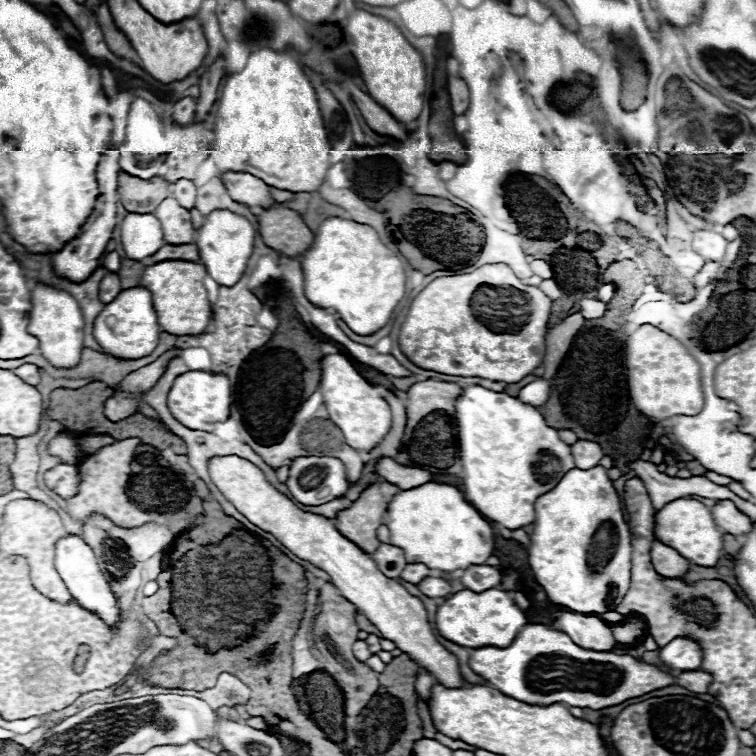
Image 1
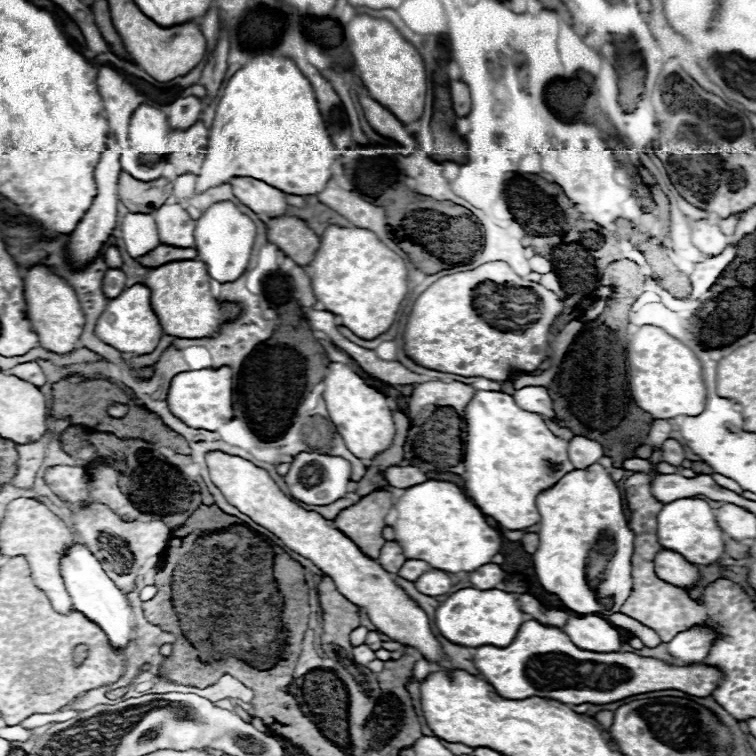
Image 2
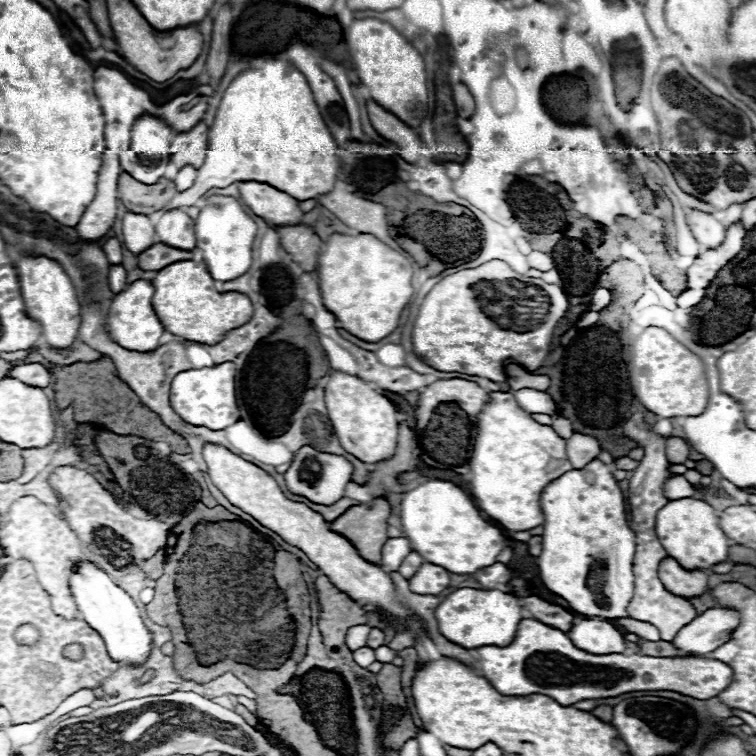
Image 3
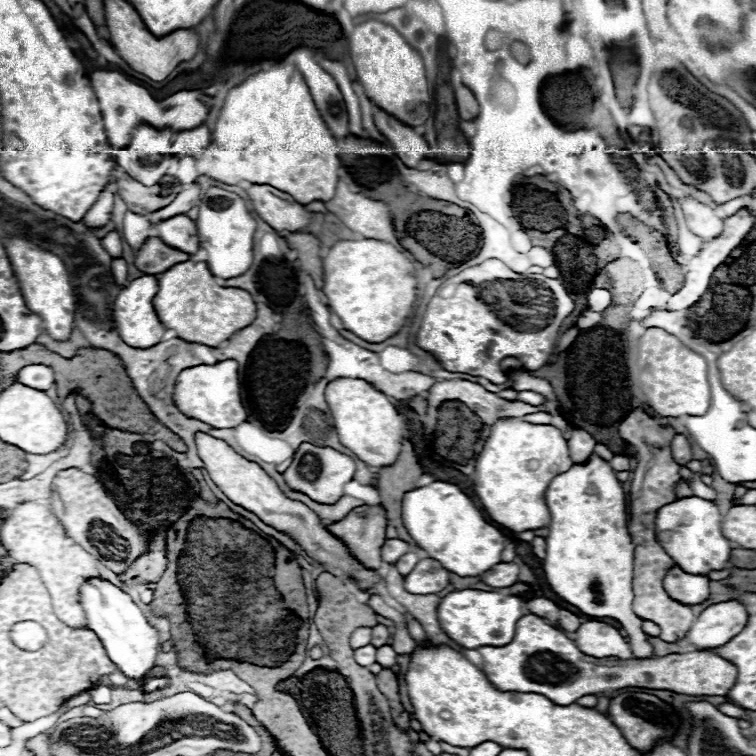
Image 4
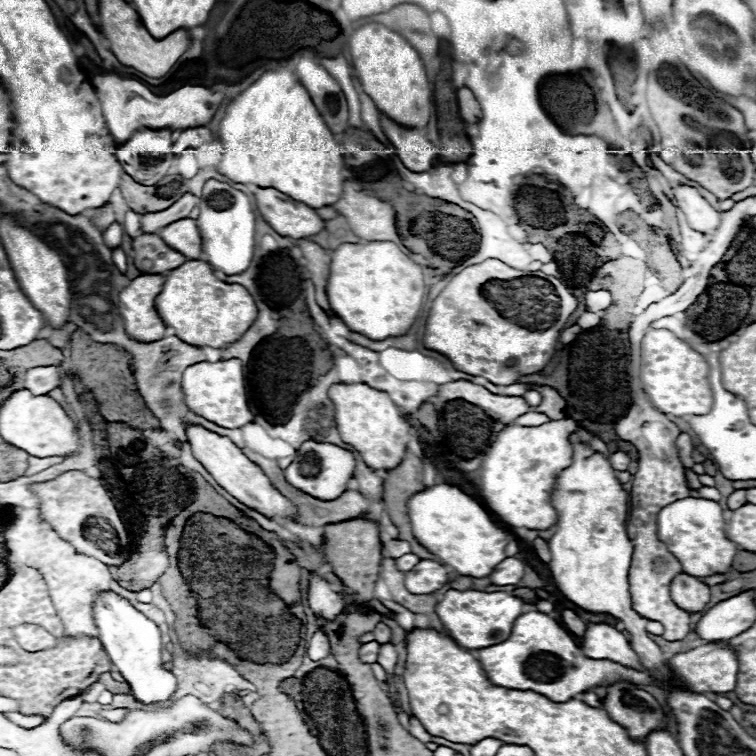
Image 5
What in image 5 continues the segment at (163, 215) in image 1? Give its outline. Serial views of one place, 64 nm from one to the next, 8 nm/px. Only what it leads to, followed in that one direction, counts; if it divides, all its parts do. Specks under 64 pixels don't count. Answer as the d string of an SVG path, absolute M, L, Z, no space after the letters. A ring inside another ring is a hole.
M192 218L178 220L162 230L158 230L158 236L170 246L176 248L176 252L184 252L188 260L198 260L202 254L202 240L200 230Z

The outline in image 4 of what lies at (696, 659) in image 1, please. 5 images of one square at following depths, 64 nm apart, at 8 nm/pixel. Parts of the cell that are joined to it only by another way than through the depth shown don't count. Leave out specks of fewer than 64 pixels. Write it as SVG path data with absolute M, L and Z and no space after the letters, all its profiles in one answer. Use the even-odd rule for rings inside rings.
M728 600L708 606L688 630L686 640L696 648L718 648L740 634L748 622L748 610L740 600Z

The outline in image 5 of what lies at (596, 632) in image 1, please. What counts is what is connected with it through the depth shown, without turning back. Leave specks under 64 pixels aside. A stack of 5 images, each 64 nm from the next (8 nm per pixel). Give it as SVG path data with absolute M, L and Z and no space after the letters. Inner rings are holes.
M608 624L588 626L586 636L580 640L580 648L584 656L592 660L612 660L626 668L644 668L628 638Z

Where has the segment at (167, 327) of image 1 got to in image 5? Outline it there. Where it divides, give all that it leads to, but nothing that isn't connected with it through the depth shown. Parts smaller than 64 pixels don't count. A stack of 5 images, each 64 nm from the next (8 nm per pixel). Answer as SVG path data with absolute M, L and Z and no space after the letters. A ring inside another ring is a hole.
M188 260L166 274L162 292L156 296L156 310L166 326L176 330L176 336L196 348L226 348L244 336L258 316L258 306L250 292L240 284L226 284L214 276L208 262Z

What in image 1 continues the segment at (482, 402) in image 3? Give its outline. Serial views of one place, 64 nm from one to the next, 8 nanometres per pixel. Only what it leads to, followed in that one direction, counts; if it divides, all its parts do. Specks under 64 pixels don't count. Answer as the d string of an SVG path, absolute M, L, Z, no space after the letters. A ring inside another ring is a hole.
M418 382L406 392L406 414L408 428L414 428L424 416L434 410L444 410L446 414L454 414L456 400L464 394L464 388L452 382Z

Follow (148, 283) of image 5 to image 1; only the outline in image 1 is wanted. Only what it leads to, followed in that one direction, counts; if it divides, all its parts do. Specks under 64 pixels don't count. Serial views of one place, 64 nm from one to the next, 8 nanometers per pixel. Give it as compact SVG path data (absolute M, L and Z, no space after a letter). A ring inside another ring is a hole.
M128 288L122 290L94 320L94 338L104 348L106 354L116 358L142 358L154 352L158 344L160 326L156 320L156 312L152 306L150 292L146 288Z

